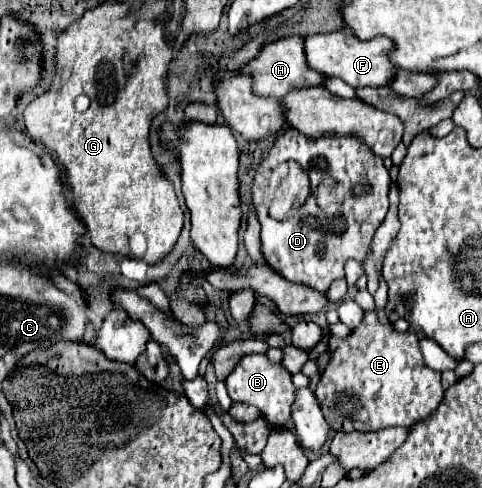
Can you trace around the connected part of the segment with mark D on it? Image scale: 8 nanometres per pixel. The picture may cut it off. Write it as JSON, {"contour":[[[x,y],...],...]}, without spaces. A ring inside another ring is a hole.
{"contour":[[[288,129],[284,135],[276,139],[266,159],[256,169],[254,177],[254,207],[258,213],[258,221],[262,225],[260,239],[262,239],[262,253],[268,265],[280,273],[290,283],[302,283],[308,287],[316,287],[318,291],[328,291],[328,287],[344,277],[344,263],[348,259],[366,261],[372,253],[372,239],[386,219],[390,209],[388,203],[388,185],[390,173],[384,167],[382,159],[372,155],[364,143],[354,137],[320,137],[312,139],[296,129]],[[296,161],[310,177],[314,185],[314,173],[330,173],[344,191],[344,209],[342,215],[336,219],[326,219],[316,215],[314,211],[314,197],[310,197],[302,207],[300,215],[292,215],[290,219],[276,221],[270,217],[266,207],[268,185],[272,171],[284,163]]]}

